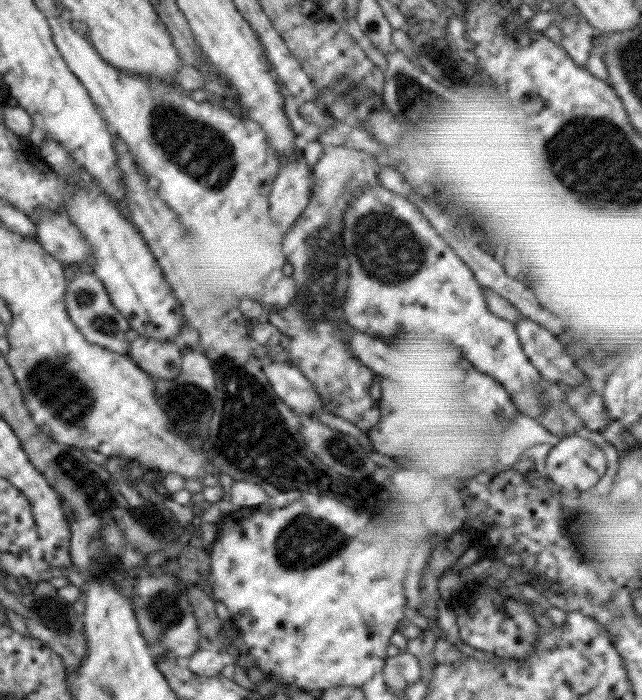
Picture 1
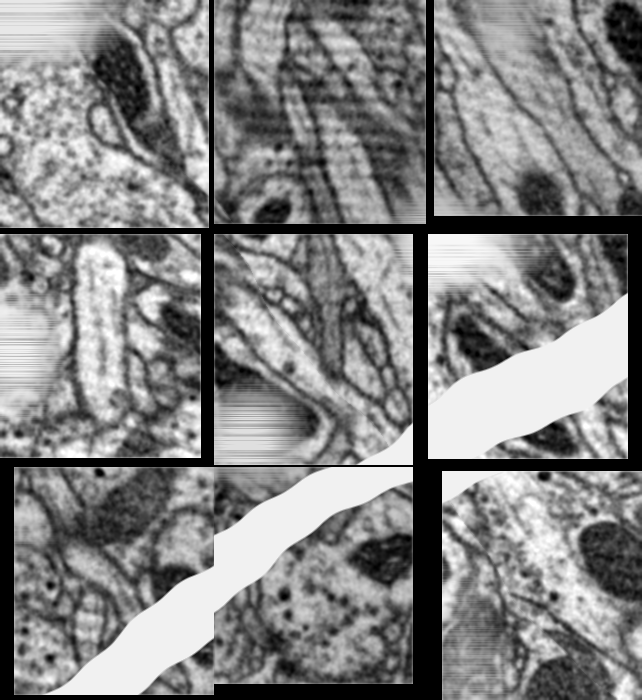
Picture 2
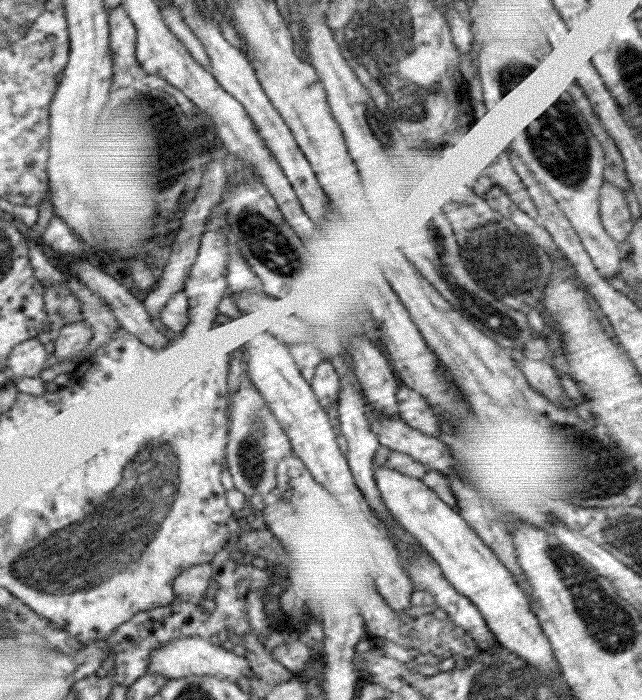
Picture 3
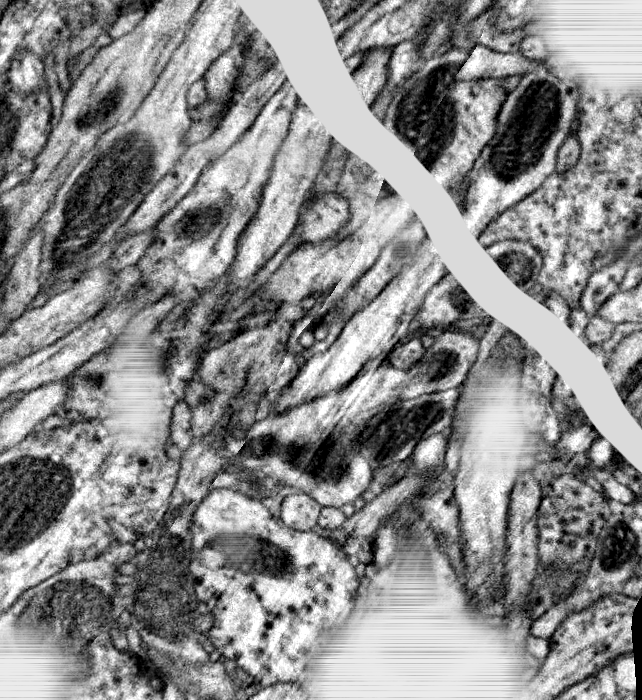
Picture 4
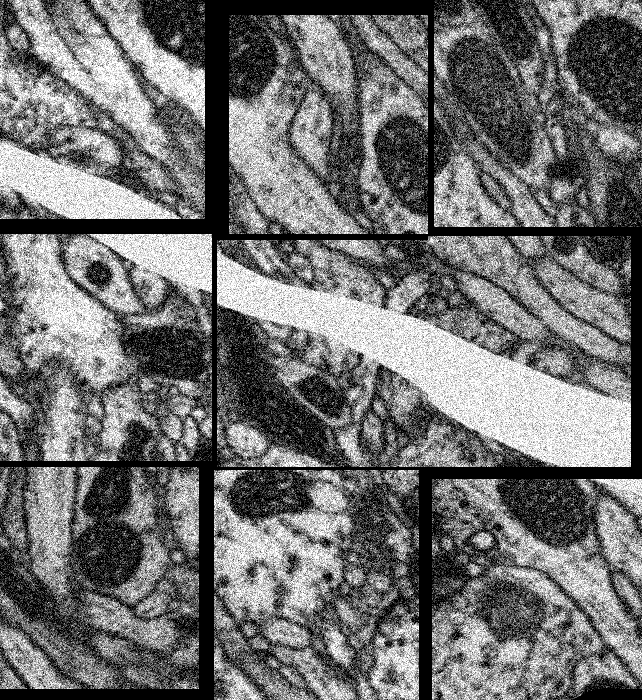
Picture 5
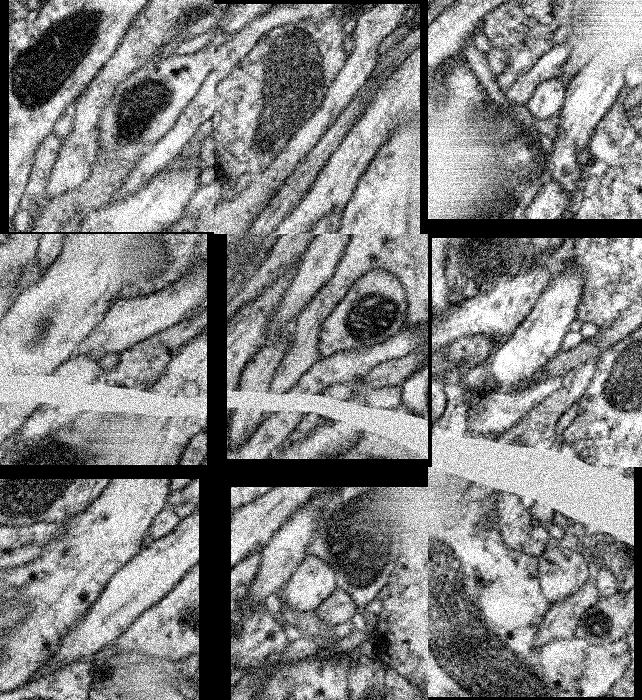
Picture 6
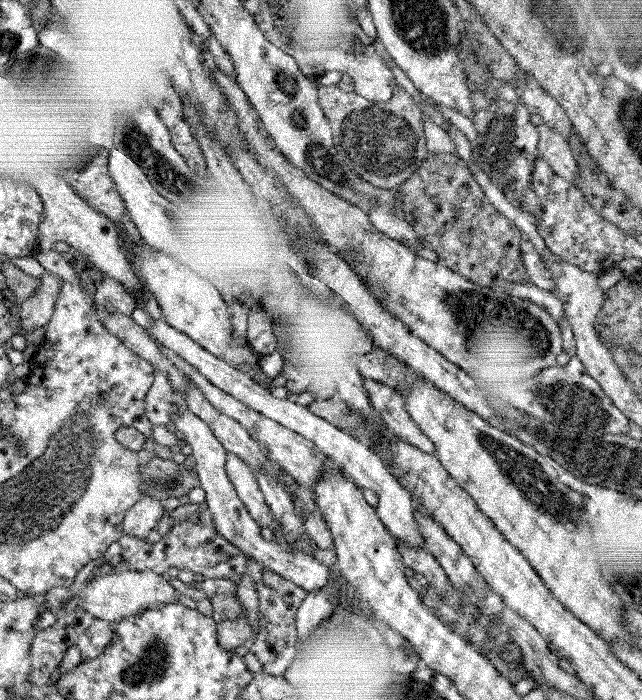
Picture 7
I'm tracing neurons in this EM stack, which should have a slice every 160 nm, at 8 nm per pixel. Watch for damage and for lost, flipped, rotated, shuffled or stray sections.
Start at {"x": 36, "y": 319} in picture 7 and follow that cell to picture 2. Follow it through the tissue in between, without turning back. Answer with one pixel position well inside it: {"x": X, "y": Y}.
{"x": 63, "y": 401}

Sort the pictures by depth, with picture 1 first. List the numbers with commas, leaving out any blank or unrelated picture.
1, 5, 4, 2, 6, 3, 7

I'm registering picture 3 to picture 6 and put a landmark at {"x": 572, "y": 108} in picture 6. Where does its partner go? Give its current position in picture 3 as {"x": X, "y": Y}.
{"x": 95, "y": 21}

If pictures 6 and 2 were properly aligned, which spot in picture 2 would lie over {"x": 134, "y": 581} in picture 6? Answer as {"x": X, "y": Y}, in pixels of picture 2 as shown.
{"x": 474, "y": 517}

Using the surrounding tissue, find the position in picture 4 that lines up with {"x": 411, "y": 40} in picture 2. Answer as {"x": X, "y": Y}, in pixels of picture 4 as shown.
{"x": 216, "y": 75}

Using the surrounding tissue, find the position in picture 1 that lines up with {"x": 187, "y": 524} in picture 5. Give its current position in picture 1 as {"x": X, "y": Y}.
{"x": 234, "y": 592}

